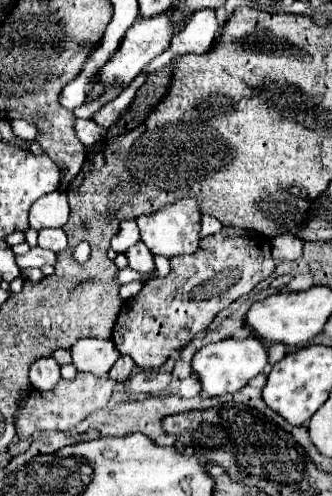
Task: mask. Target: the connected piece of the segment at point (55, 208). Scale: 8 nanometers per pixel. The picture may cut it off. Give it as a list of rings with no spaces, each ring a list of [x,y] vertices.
[[[54,191],[46,197],[40,197],[30,209],[30,227],[36,231],[44,227],[62,227],[68,221],[68,199],[66,191]]]

